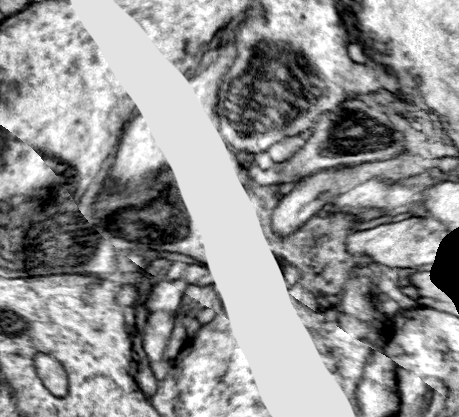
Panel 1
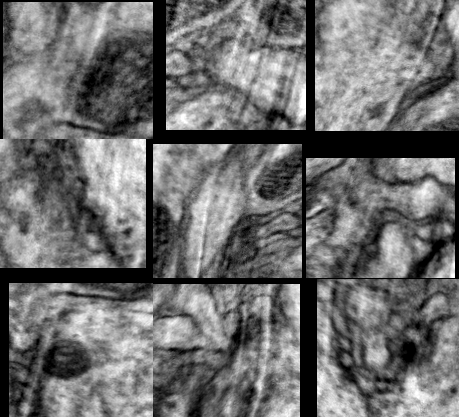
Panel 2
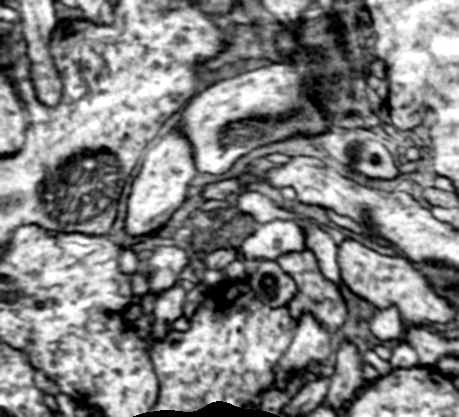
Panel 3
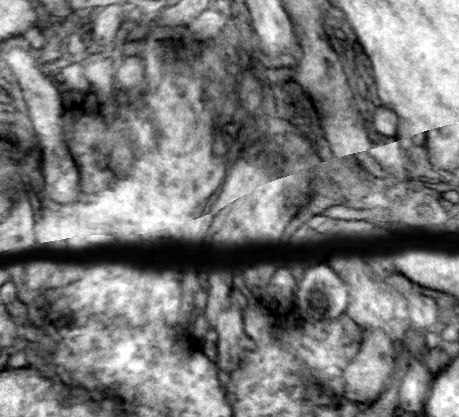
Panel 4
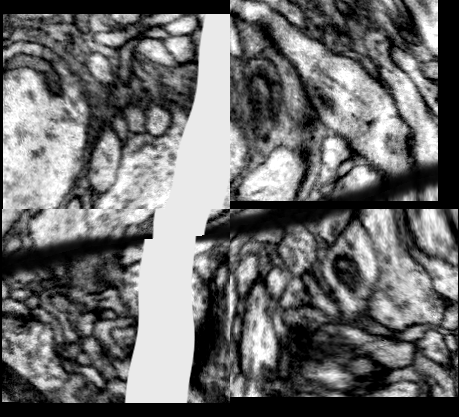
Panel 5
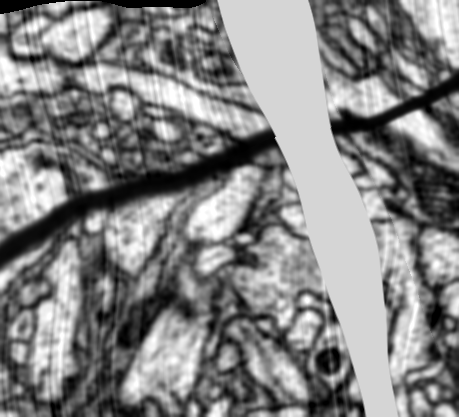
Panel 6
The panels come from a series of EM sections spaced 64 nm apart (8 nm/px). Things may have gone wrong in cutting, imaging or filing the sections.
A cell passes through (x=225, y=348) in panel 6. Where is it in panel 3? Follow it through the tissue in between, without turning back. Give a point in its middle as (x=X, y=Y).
(x=216, y=262)

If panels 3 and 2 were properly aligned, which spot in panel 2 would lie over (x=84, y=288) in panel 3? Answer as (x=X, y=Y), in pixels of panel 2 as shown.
(x=149, y=362)

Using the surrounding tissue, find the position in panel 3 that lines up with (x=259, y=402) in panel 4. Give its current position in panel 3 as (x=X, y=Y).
(x=186, y=382)

